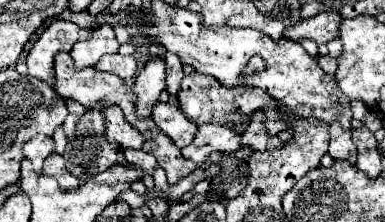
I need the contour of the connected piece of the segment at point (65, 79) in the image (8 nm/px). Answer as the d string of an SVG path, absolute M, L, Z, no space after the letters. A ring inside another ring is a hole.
M68 53L56 55L56 93L60 93L60 97L72 97L88 109L94 105L100 105L102 109L112 107L112 105L120 105L126 121L130 121L142 133L142 137L146 141L156 139L160 133L160 129L156 129L156 123L150 117L142 119L136 115L136 95L132 93L132 87L128 87L120 77L116 77L112 73L100 73L92 67L90 69L76 69L72 63L72 57Z

